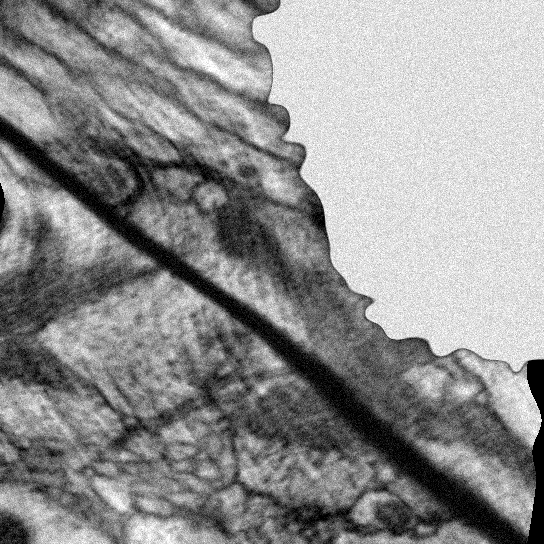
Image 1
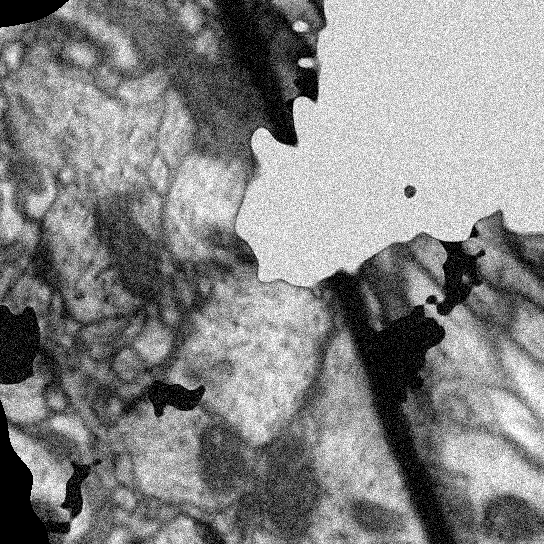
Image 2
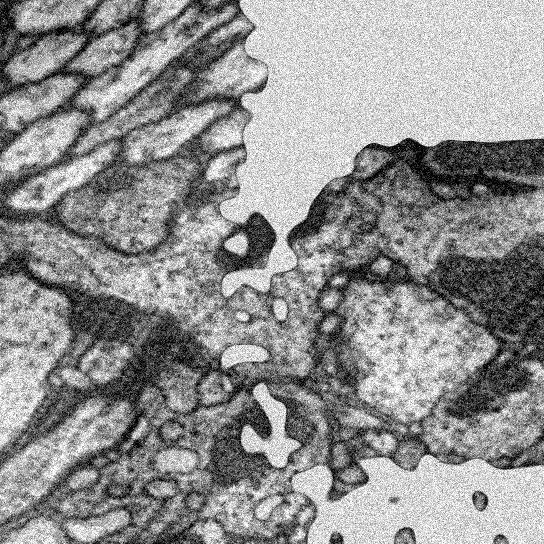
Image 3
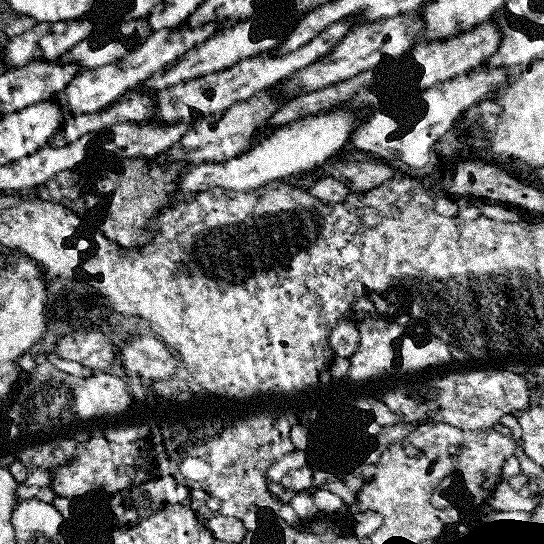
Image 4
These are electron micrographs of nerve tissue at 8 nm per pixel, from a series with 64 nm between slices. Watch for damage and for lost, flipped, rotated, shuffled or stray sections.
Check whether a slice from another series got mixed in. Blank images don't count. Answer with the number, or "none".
none

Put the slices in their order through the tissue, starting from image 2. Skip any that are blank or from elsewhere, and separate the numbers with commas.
2, 1, 3, 4

